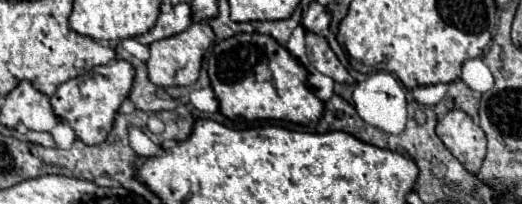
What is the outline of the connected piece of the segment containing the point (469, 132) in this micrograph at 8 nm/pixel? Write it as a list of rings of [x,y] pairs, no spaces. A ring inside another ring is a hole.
[[[448,111],[438,121],[436,135],[468,173],[476,175],[480,171],[486,155],[486,135],[464,111]]]

